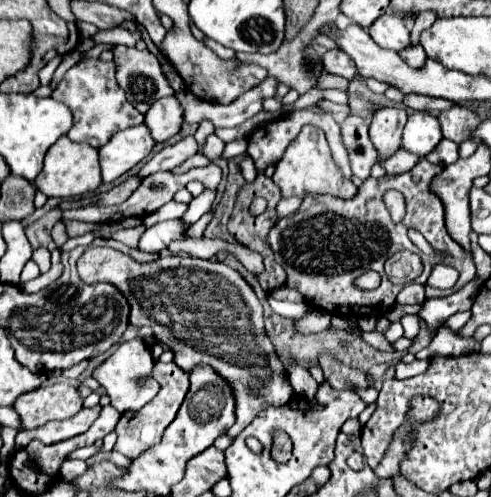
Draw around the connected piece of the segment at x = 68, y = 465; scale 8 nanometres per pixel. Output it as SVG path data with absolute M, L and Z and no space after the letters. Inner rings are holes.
M67 460L61 466L61 478L65 480L75 480L77 476L81 476L87 470L87 462L85 460Z

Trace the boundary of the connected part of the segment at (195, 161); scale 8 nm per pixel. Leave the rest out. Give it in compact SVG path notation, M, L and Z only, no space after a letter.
M197 152L195 156L191 156L189 160L185 160L181 166L177 166L175 170L171 170L173 174L185 174L187 170L191 170L191 168L197 168L197 166L207 166L209 164L209 160L201 154L201 152Z

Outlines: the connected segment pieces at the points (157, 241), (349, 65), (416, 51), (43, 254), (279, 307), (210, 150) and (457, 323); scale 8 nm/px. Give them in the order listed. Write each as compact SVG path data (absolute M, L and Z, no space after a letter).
M167 220L159 222L151 228L147 228L139 240L139 250L143 252L161 252L169 246L169 242L185 238L183 236L183 224L179 220Z
M328 50L322 58L324 69L331 74L343 76L347 80L353 80L355 76L355 64L353 60L341 50Z
M413 44L413 46L405 48L405 50L401 50L399 56L401 56L411 68L423 66L423 62L425 62L425 58L427 58L427 54L423 54L423 46L417 46L417 44Z
M37 248L33 252L33 262L37 262L41 272L47 272L49 270L49 250L47 248Z
M267 296L267 302L269 302L269 306L271 306L271 310L275 314L287 316L287 318L303 318L311 310L311 306L307 302L299 302L299 304L295 304L295 302L281 302L281 300L275 300L273 296Z
M209 136L207 138L207 142L205 142L205 148L203 148L203 154L207 156L207 158L211 158L211 160L217 160L219 158L219 154L223 152L223 148L225 148L225 144L217 138L217 136Z
M457 312L457 314L453 314L453 316L445 322L445 326L453 328L453 330L461 330L461 326L465 326L469 318L471 318L471 312Z

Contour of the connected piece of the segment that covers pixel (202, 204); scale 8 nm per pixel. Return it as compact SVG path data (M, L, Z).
M205 190L203 194L199 194L195 200L191 200L191 204L189 204L189 208L187 208L187 212L179 218L185 226L191 226L191 224L195 224L209 208L211 208L211 204L213 204L213 198L215 198L215 190Z

